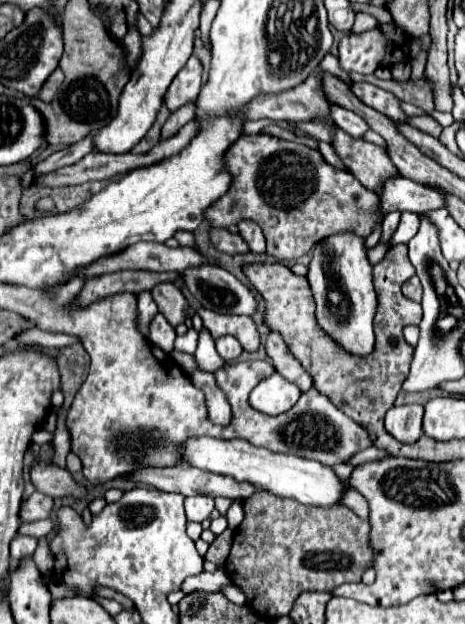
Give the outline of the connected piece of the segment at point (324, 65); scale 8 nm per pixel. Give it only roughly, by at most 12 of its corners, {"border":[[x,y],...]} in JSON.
{"border":[[331,53],[319,63],[321,69],[331,71],[347,84],[351,84],[349,74],[340,68],[338,57]]}

